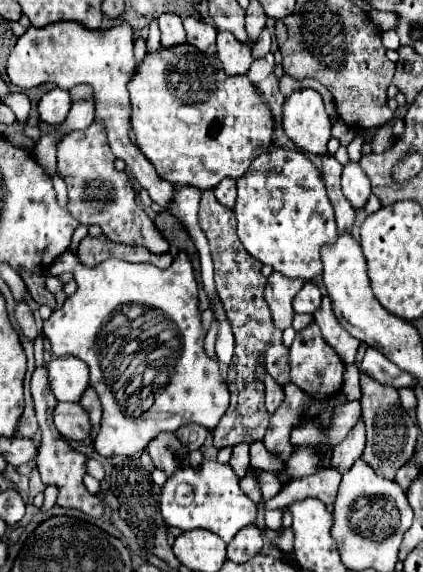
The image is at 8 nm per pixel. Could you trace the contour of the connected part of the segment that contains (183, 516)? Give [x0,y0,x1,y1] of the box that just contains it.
[160,459,258,543]

